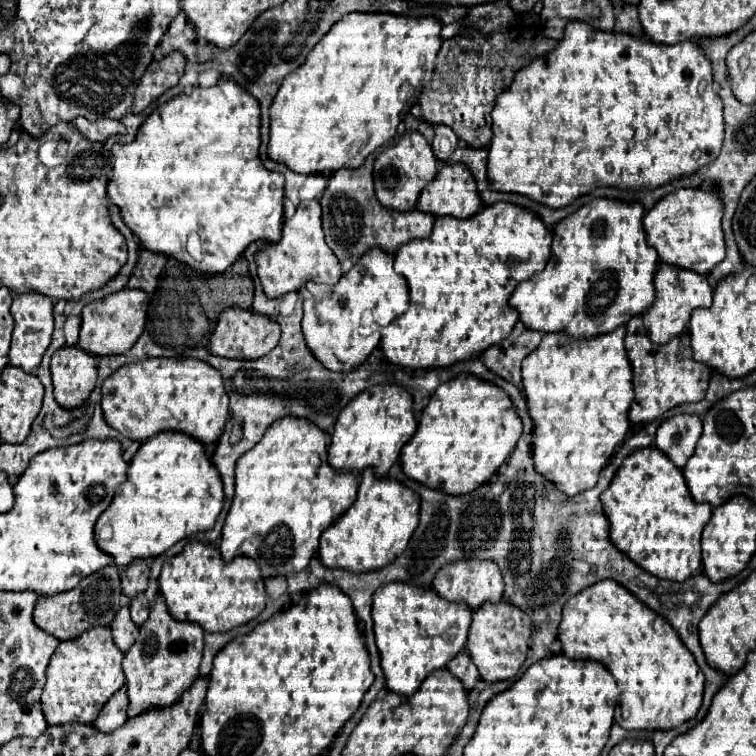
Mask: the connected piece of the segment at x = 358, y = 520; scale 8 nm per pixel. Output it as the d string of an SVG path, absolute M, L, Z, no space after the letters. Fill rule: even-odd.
M372 467L362 471L356 501L320 535L318 553L326 567L342 567L350 571L372 571L384 567L406 549L418 525L420 495L404 483L388 477L376 477L372 471Z

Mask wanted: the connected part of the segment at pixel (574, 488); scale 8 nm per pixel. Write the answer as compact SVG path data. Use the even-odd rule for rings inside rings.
M626 325L586 339L572 339L566 331L554 331L546 333L542 343L522 361L522 387L528 399L528 413L534 421L532 453L536 471L570 497L596 485L600 471L608 465L608 459L630 429L628 411L634 399L634 375L624 349L624 337Z

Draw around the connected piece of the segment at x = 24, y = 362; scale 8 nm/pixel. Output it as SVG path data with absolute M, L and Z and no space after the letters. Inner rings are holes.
M20 293L14 297L12 303L12 317L14 317L14 333L12 333L12 345L10 345L10 363L24 369L26 373L34 373L40 365L40 359L50 345L52 331L54 331L54 319L52 319L52 299L42 293Z

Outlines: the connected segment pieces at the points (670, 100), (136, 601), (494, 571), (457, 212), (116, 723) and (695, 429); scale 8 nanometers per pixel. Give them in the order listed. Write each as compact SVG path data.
M568 21L564 27L564 35L558 41L556 49L550 53L532 59L530 65L522 67L516 75L512 85L496 95L494 101L494 111L492 111L492 143L490 143L490 153L488 153L488 177L492 183L494 191L512 191L526 195L538 203L544 203L548 207L564 207L570 205L578 195L590 193L594 187L600 185L616 185L616 187L630 187L630 189L640 189L640 187L660 187L676 177L690 175L698 167L710 163L716 159L716 155L722 149L722 139L724 139L724 119L722 119L722 109L724 103L720 95L716 93L716 83L712 77L712 61L706 57L704 49L696 41L684 41L678 45L664 45L664 43L654 43L648 39L634 37L630 33L618 33L618 31L602 31L586 21Z
M144 593L136 595L130 603L130 611L132 611L132 619L136 625L142 625L148 619L148 597Z
M462 559L462 561L446 563L444 567L440 567L438 573L434 575L432 589L438 591L442 597L446 597L450 601L464 601L468 607L478 609L484 601L496 603L496 601L502 599L504 581L502 581L500 567L494 561L486 561L486 559Z
M444 163L444 167L436 173L436 177L422 189L418 205L416 205L416 209L434 213L436 217L454 215L458 219L466 219L474 215L476 211L480 211L480 207L482 207L482 199L476 189L476 179L464 163Z
M124 685L122 689L118 689L110 699L108 703L104 705L104 709L100 711L98 719L94 721L94 725L108 733L108 731L114 731L116 727L120 727L126 719L128 719L128 687Z
M696 413L674 415L660 423L654 445L664 451L676 467L684 467L702 433L702 419Z

